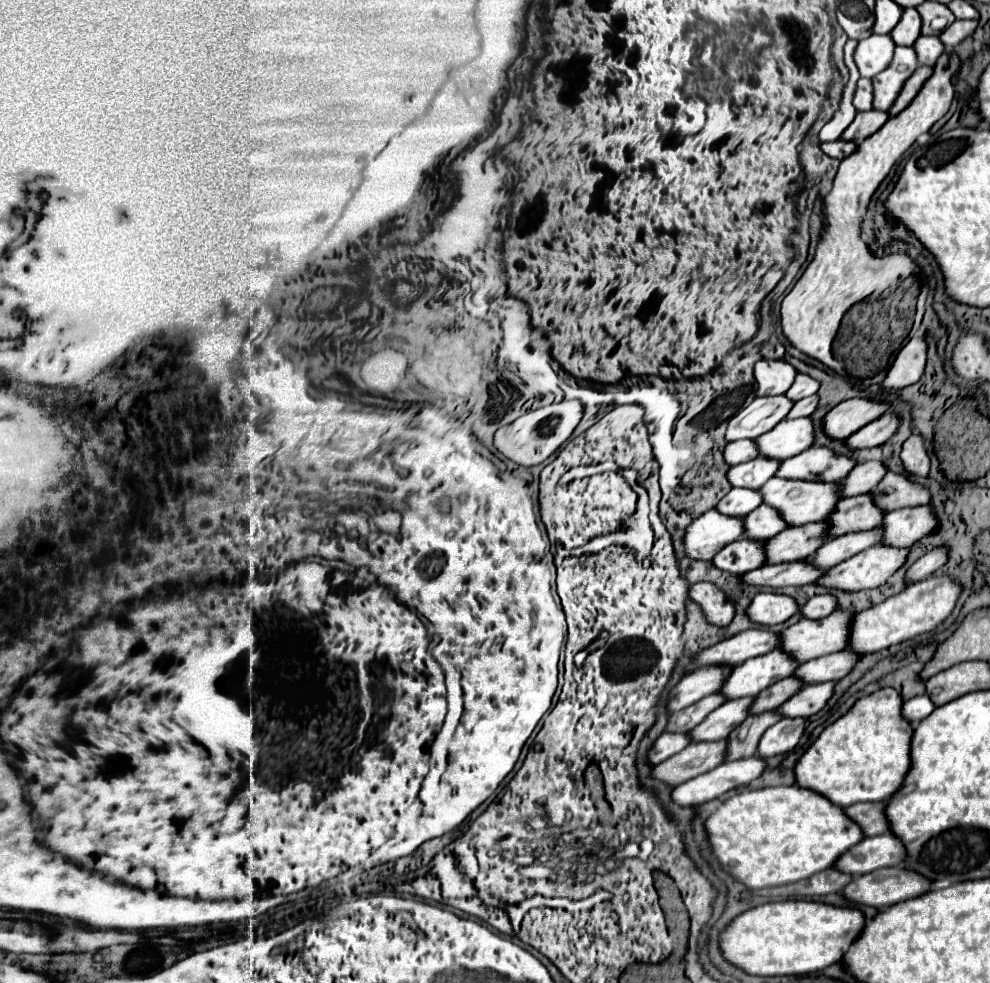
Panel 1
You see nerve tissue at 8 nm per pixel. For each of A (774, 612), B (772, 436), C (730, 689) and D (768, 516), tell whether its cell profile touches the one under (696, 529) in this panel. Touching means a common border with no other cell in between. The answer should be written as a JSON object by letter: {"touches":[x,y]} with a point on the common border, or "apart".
{"A":"apart","B":"apart","C":"apart","D":{"touches":[742,526]}}

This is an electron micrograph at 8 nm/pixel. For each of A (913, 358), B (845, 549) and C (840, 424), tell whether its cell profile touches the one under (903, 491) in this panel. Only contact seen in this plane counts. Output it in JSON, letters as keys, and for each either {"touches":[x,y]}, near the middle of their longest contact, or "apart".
{"A":"apart","B":"apart","C":"apart"}

